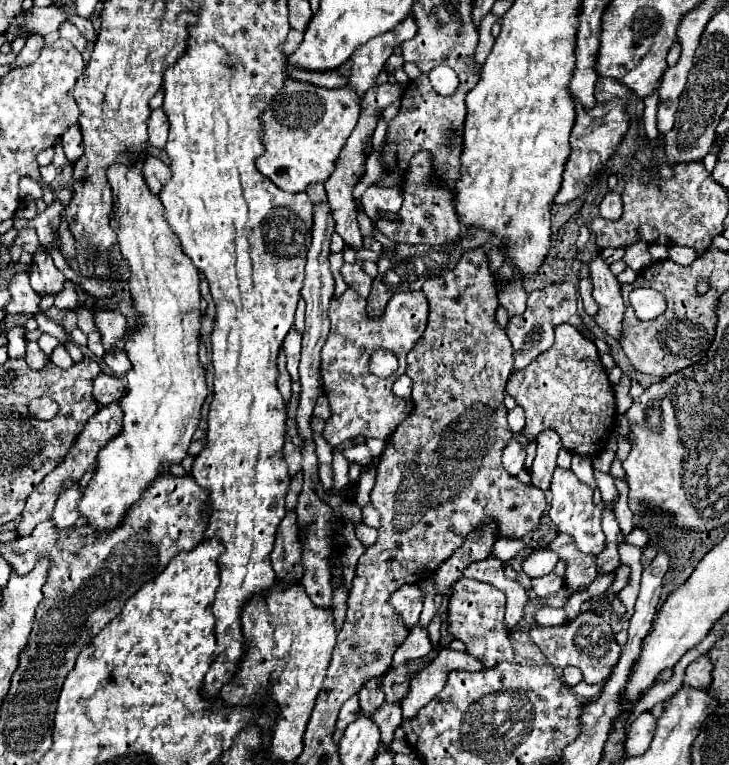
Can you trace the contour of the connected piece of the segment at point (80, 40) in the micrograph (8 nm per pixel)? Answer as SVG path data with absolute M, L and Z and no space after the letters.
M63 22L63 24L61 24L61 28L59 28L59 32L61 32L61 38L67 38L69 42L73 42L73 44L75 44L75 48L77 48L79 52L83 52L83 50L85 50L87 40L81 36L81 32L79 32L71 22Z

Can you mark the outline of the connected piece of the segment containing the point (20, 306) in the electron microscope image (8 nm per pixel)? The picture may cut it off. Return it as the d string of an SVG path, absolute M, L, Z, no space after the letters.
M17 274L11 284L11 302L7 304L7 314L37 314L39 312L39 300L37 294L33 294L33 288L29 286L29 276L27 274Z

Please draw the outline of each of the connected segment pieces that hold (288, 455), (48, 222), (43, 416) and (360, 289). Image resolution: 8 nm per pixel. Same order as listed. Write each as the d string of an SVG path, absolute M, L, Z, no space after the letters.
M293 442L285 444L285 462L289 464L289 474L297 474L301 470L301 452Z
M55 200L43 214L35 216L32 220L26 220L16 216L14 218L14 228L33 228L37 232L39 242L43 246L57 248L55 234L53 232L57 232L57 228L59 228L59 212L61 212L61 204L59 204L59 200Z
M35 398L29 402L29 414L39 420L51 420L58 411L57 403L51 398Z
M355 262L355 264L343 264L343 266L339 268L339 272L341 272L345 284L347 284L351 290L355 290L357 294L361 294L363 298L369 296L369 292L371 292L371 282L373 282L373 280L363 272L363 268L361 268L359 262Z

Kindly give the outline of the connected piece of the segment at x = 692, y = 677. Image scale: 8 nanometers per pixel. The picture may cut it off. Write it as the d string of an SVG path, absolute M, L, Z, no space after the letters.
M701 656L699 660L691 662L687 666L687 672L685 672L685 684L691 684L691 686L699 686L699 688L707 688L711 684L711 672L713 672L713 662L709 656Z

